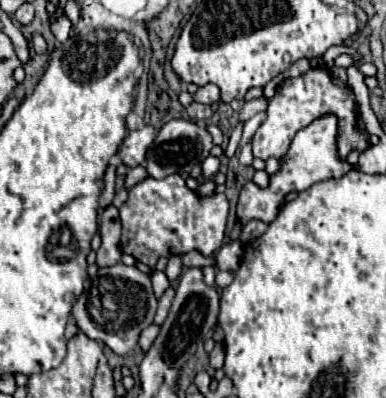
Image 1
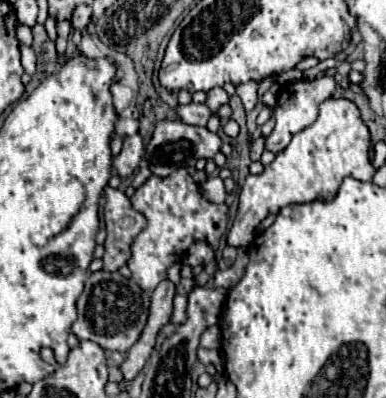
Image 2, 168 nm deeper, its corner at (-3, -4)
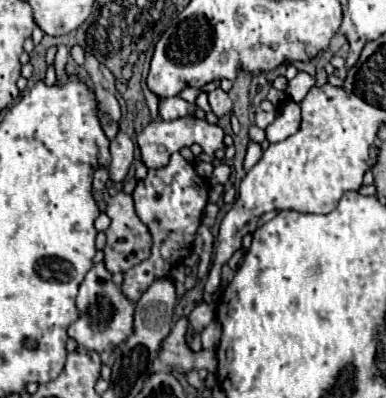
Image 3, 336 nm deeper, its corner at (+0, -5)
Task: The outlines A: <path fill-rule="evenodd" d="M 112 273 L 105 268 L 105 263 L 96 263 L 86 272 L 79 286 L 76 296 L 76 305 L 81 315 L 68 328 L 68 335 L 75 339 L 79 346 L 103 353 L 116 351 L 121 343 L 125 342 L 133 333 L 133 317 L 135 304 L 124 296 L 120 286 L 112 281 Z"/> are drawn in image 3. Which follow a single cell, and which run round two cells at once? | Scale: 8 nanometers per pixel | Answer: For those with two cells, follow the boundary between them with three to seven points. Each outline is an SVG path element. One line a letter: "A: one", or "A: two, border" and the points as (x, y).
A: one

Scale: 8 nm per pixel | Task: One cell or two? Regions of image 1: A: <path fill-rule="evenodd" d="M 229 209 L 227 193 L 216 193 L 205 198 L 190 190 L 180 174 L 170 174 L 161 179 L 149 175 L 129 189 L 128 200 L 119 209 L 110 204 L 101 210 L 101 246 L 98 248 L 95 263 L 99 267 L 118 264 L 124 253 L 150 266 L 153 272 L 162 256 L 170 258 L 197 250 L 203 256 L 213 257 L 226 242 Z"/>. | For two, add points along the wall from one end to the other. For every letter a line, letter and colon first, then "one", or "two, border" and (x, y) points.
A: two, border (119, 209), (120, 249), (123, 252)

